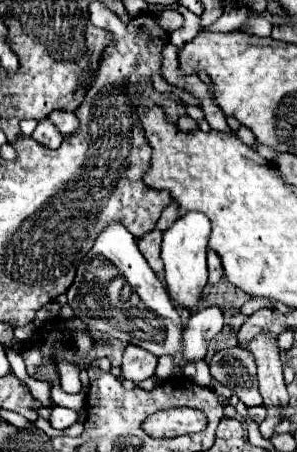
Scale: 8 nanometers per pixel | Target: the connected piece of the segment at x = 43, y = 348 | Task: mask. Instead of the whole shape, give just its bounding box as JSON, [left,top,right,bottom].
[23,315,113,381]

